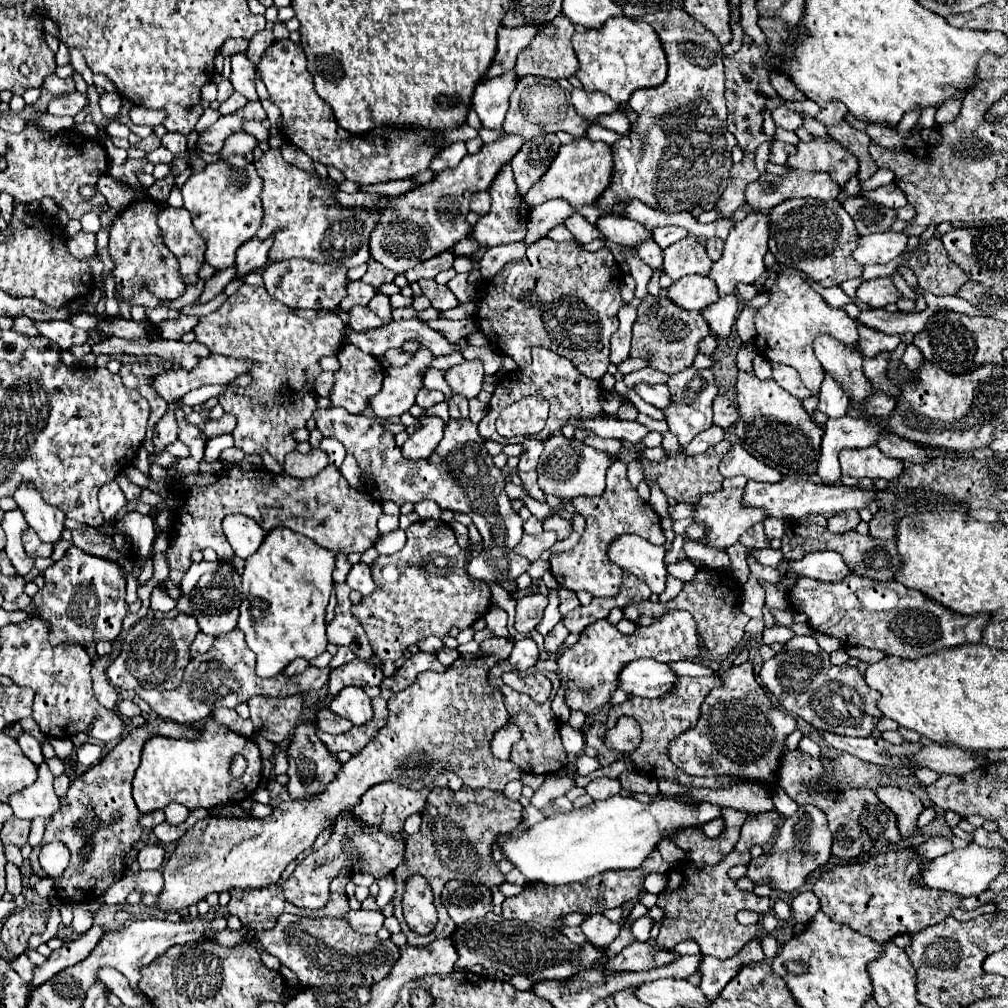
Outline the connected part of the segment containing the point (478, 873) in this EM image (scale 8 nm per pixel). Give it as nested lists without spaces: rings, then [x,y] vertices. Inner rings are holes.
[[[435,786],[429,792],[425,810],[421,812],[421,816],[423,816],[421,830],[413,836],[407,836],[405,862],[393,870],[393,876],[397,882],[397,892],[393,898],[394,916],[399,920],[409,944],[427,946],[429,942],[433,942],[437,938],[451,936],[451,930],[455,930],[455,922],[447,916],[445,906],[439,900],[441,888],[449,880],[483,882],[485,886],[499,886],[505,882],[505,876],[499,872],[499,868],[491,860],[491,844],[495,840],[495,834],[513,832],[521,824],[521,812],[523,812],[523,806],[519,802],[505,798],[503,794],[499,794],[495,790],[485,790],[485,788],[475,790],[475,788],[463,786],[459,792],[453,792],[449,788]],[[411,874],[425,876],[425,880],[429,882],[429,886],[435,894],[438,922],[431,934],[427,934],[427,936],[415,934],[403,918],[403,890],[405,890],[407,878]]]

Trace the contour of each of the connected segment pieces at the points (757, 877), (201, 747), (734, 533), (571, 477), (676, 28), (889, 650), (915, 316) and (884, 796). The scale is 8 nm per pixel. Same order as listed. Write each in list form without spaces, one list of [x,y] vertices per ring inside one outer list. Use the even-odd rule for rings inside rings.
[[[799,806],[799,810],[781,826],[771,852],[749,864],[747,876],[755,884],[769,884],[781,892],[793,892],[801,888],[807,874],[831,858],[831,832],[827,828],[827,816],[817,806]]]
[[[213,720],[203,722],[203,734],[197,742],[175,740],[165,736],[153,736],[145,742],[141,754],[141,766],[132,782],[132,796],[141,814],[165,808],[171,802],[179,802],[189,810],[213,808],[225,804],[237,804],[249,798],[261,782],[261,754],[259,748],[245,736],[239,736]],[[233,754],[243,754],[247,770],[237,782],[229,776],[229,764]]]
[[[731,488],[731,490],[719,490],[715,494],[705,494],[699,500],[697,510],[693,514],[693,520],[697,524],[709,526],[709,532],[705,532],[709,536],[709,544],[719,550],[733,546],[747,528],[755,526],[755,522],[763,522],[765,518],[767,518],[765,510],[743,506],[743,488]]]
[[[553,436],[545,442],[545,450],[539,458],[539,488],[547,494],[555,494],[563,502],[569,502],[575,496],[599,496],[603,494],[607,466],[611,466],[615,460],[617,458],[611,458],[611,454],[603,454],[601,450],[595,450],[593,446],[587,446],[575,438]]]
[[[669,10],[669,12],[655,12],[651,14],[653,20],[645,20],[649,22],[655,32],[659,34],[661,42],[663,42],[663,48],[665,48],[665,54],[667,54],[667,62],[669,62],[669,76],[667,80],[661,84],[661,86],[655,86],[655,88],[643,88],[643,90],[635,90],[635,94],[629,98],[629,106],[631,110],[639,112],[639,122],[635,124],[633,130],[629,130],[627,136],[623,136],[619,142],[613,144],[613,158],[615,158],[615,172],[613,172],[613,180],[611,180],[611,186],[599,196],[599,202],[597,206],[605,208],[605,206],[615,206],[617,200],[641,200],[645,204],[649,204],[651,208],[657,208],[657,210],[663,210],[663,212],[689,212],[693,210],[695,206],[703,206],[703,204],[715,204],[717,198],[723,194],[725,186],[727,186],[727,180],[729,180],[729,170],[731,170],[731,148],[737,144],[735,138],[731,136],[731,132],[727,130],[725,126],[725,118],[727,118],[727,110],[725,110],[725,72],[723,72],[723,54],[721,54],[721,46],[717,42],[717,38],[713,34],[709,34],[709,30],[701,24],[701,22],[695,22],[685,10]]]
[[[851,576],[847,582],[831,584],[813,578],[797,578],[797,586],[789,594],[795,610],[809,616],[809,626],[821,634],[841,640],[845,646],[867,646],[883,650],[889,656],[923,658],[941,648],[979,642],[989,622],[985,616],[963,616],[945,610],[937,602],[925,598],[917,590],[909,590],[899,582],[879,582],[871,578]]]
[[[925,308],[921,312],[911,312],[911,314],[903,314],[903,312],[885,312],[881,310],[869,310],[869,312],[861,312],[857,322],[871,326],[875,330],[881,330],[885,334],[917,334],[919,330],[923,330],[923,326],[927,324],[927,318],[931,318],[933,314],[937,314],[939,310],[933,308]]]
[[[879,786],[875,790],[875,794],[879,796],[879,800],[885,806],[889,806],[895,812],[903,840],[909,838],[915,830],[915,822],[917,822],[919,814],[925,808],[921,804],[921,800],[913,792],[909,792],[905,788],[899,788],[899,786]]]

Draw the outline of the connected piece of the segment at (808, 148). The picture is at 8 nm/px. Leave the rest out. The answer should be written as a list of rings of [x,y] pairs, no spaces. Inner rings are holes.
[[[815,138],[811,142],[797,142],[797,152],[787,158],[791,168],[825,170],[843,186],[851,174],[857,172],[857,158],[837,140]]]

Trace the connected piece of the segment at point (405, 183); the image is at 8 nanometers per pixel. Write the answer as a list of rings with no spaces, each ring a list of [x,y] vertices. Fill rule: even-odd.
[[[395,180],[395,182],[377,184],[377,186],[363,186],[365,192],[379,192],[379,194],[387,194],[387,196],[401,196],[415,188],[419,188],[419,184],[415,180]]]

